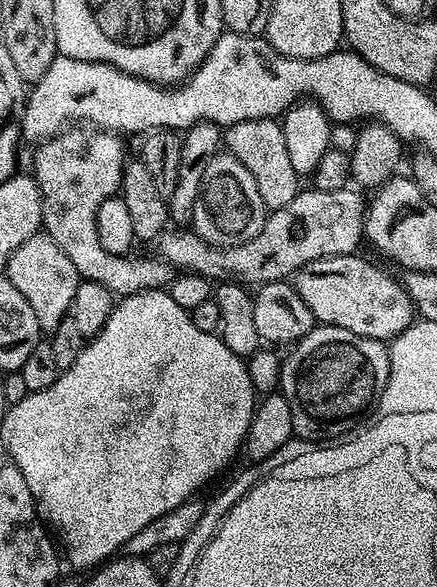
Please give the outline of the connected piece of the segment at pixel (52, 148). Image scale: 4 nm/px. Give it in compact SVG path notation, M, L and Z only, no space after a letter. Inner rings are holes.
M72 126L35 149L31 168L42 198L43 231L62 246L66 258L74 262L81 278L106 286L116 298L155 288L164 290L174 279L172 265L163 258L146 260L140 256L134 258L136 255L132 254L115 256L98 242L98 206L119 193L124 173L126 155L120 140L123 139L117 133L105 132L95 126Z

